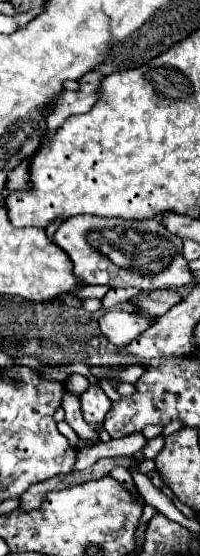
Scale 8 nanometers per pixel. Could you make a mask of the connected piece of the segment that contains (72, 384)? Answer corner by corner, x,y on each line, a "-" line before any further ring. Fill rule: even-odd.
70,374
66,381
66,388
69,392
77,397
89,387
90,383
87,378
79,374

